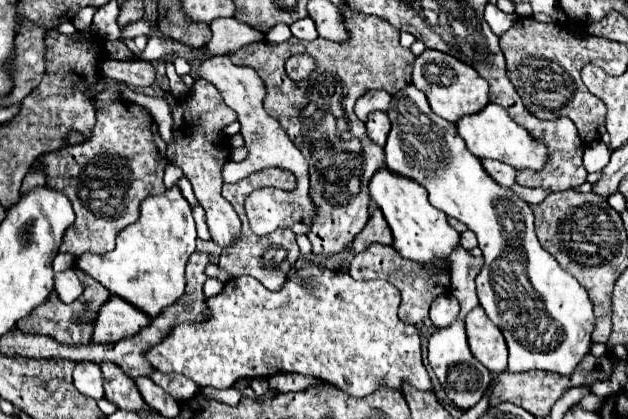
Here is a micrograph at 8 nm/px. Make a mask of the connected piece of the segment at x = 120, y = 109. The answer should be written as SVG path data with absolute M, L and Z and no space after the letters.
M119 100L117 104L105 104L105 108L97 108L95 112L97 112L97 126L89 142L73 148L63 148L61 152L43 154L31 166L31 172L33 168L41 168L47 176L45 184L49 184L49 188L57 188L59 192L65 192L75 210L75 222L73 226L69 226L69 232L65 232L61 242L61 252L69 252L75 258L81 256L83 252L105 254L113 250L117 234L139 218L141 202L147 196L157 196L165 192L163 172L169 162L165 156L167 144L159 136L155 120L141 106L123 100Z

